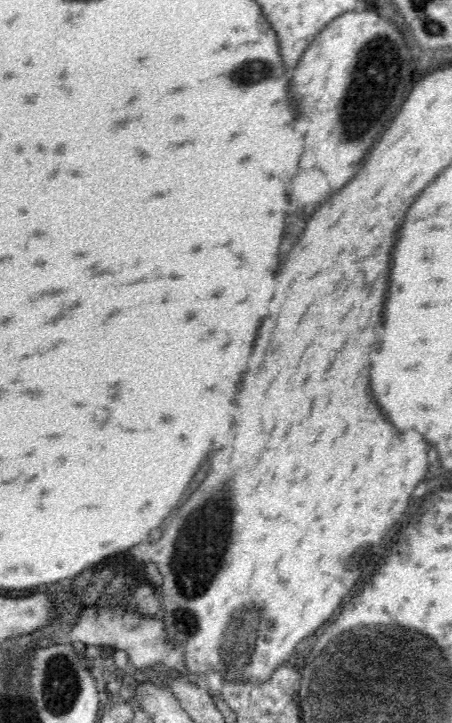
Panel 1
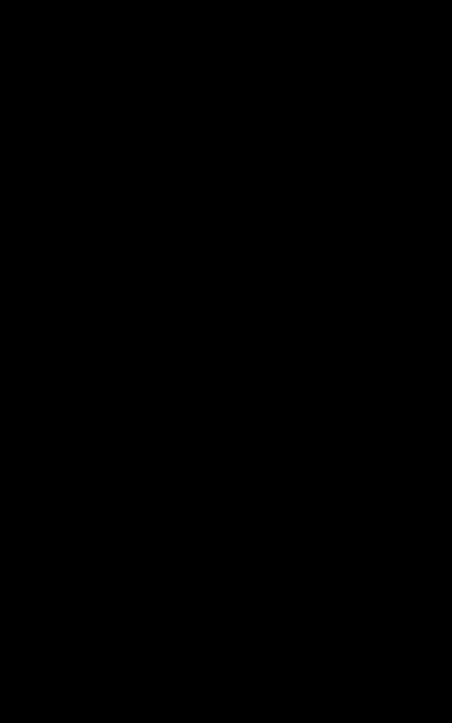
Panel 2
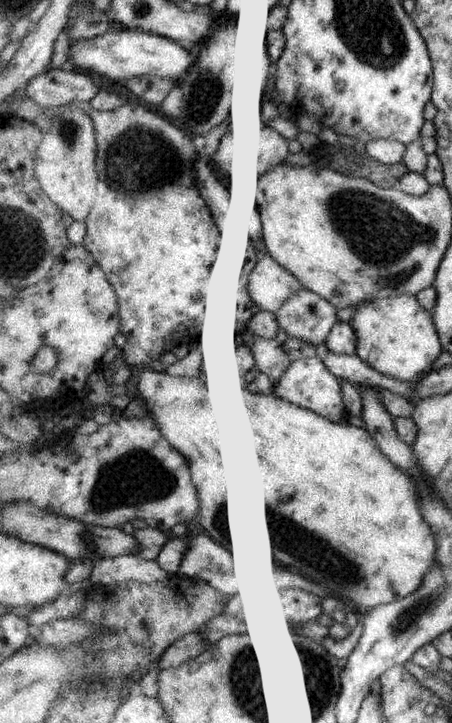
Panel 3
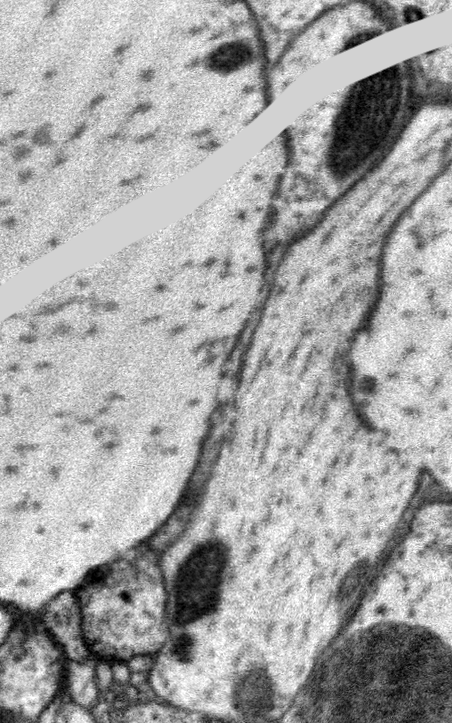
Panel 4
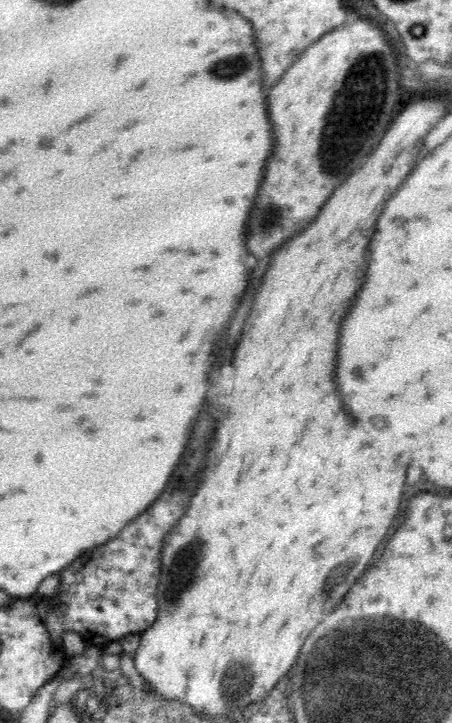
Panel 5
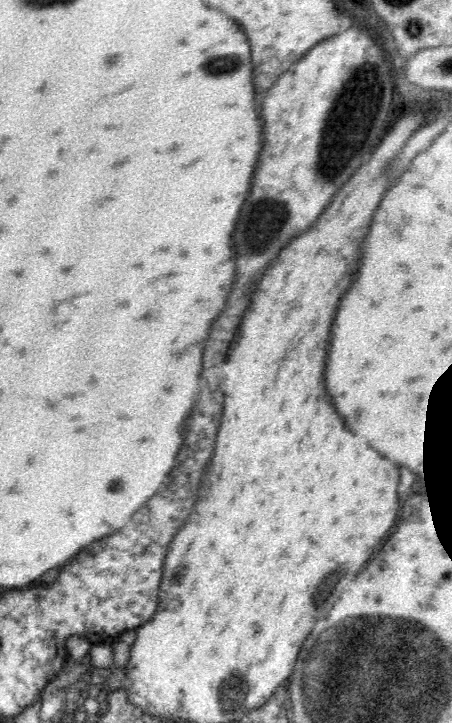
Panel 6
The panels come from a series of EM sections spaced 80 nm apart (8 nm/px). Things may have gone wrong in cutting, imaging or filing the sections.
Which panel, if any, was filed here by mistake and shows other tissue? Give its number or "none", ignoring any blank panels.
3

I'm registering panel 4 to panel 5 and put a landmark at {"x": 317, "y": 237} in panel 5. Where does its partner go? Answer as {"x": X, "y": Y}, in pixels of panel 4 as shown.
{"x": 321, "y": 244}

